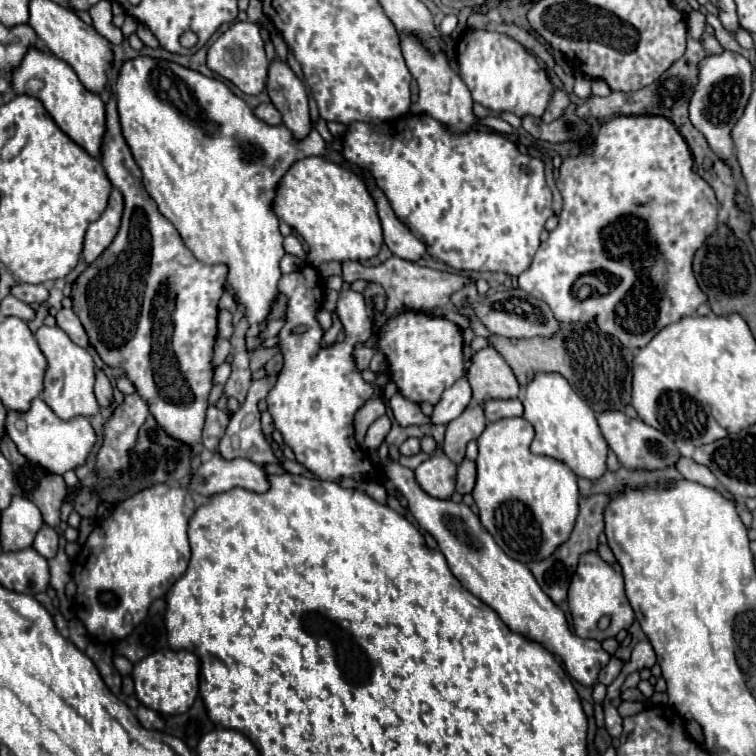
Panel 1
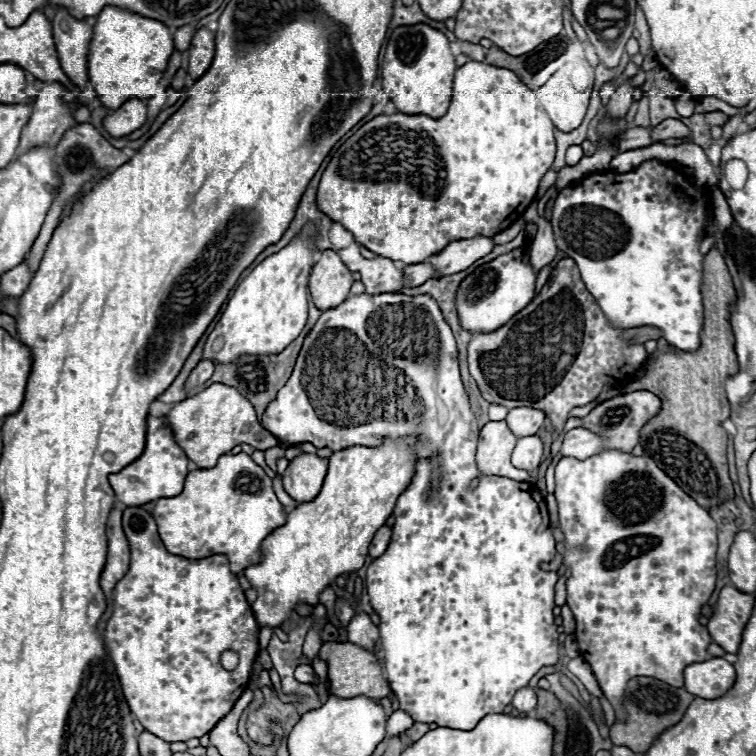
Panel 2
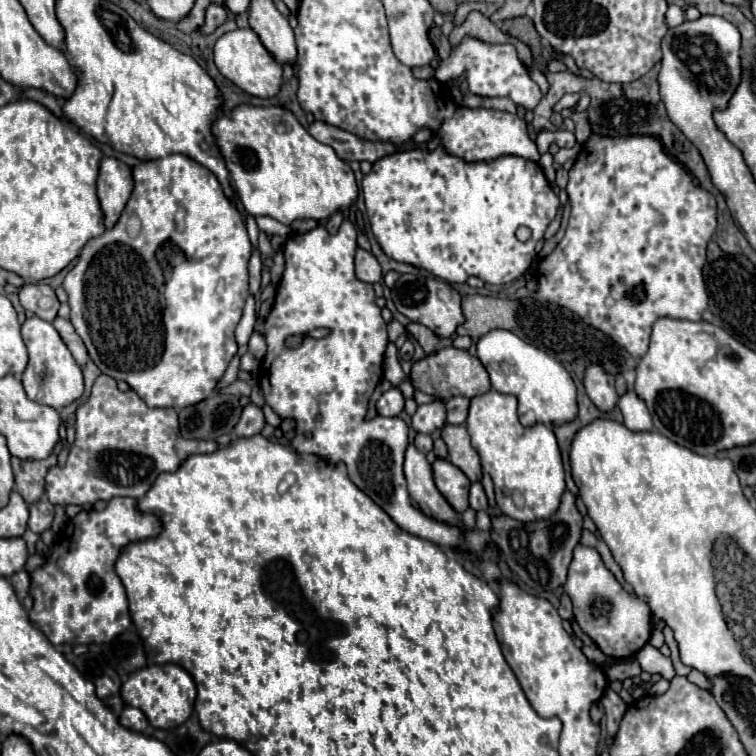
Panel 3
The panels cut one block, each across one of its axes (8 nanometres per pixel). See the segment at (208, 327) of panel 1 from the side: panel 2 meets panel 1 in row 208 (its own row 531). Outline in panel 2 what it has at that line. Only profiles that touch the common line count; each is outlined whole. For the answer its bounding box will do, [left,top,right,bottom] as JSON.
[104,506,260,742]

